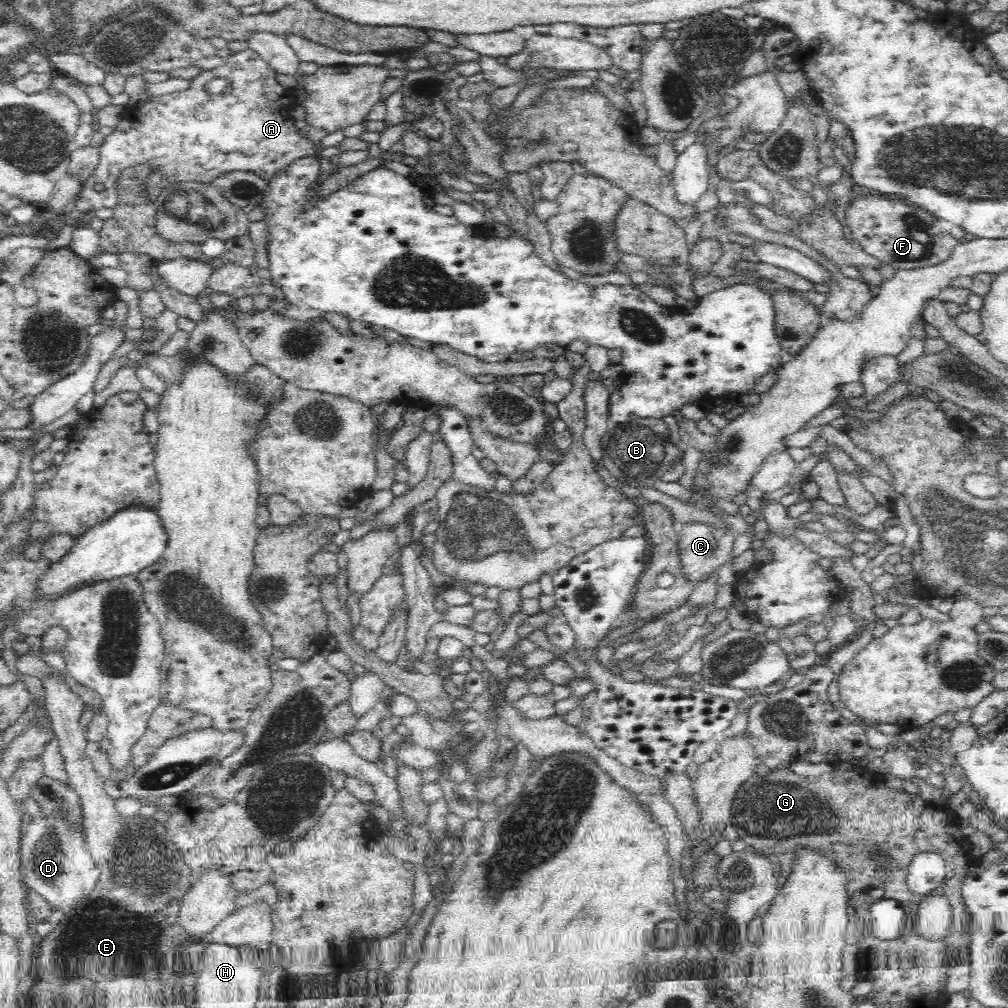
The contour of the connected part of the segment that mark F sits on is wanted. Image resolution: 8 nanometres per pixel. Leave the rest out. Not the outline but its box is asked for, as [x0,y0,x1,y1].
[845,196,957,269]

